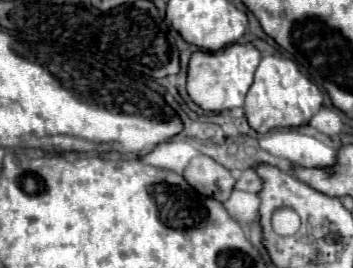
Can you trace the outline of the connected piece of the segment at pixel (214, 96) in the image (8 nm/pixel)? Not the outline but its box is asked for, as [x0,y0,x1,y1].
[188,43,262,113]

